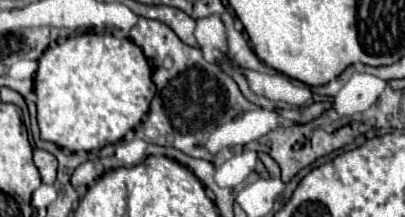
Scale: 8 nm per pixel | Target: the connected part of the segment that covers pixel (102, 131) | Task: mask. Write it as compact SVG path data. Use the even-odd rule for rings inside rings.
M73 34L49 46L35 72L37 120L41 138L71 152L119 142L147 114L155 96L151 68L143 50L113 34Z

